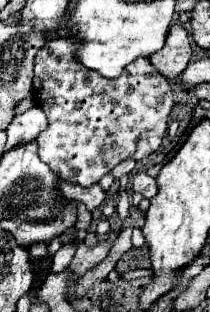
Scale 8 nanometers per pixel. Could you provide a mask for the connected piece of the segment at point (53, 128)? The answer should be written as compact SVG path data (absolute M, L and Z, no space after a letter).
M54 38L36 56L34 104L40 106L48 118L48 128L38 134L36 142L40 160L46 162L60 180L78 186L92 186L122 160L142 160L160 148L162 138L168 130L168 116L174 100L170 82L150 64L148 58L136 58L122 70L120 78L108 80L96 70L84 70L84 66L76 62L74 52L76 42L72 42L72 38Z

